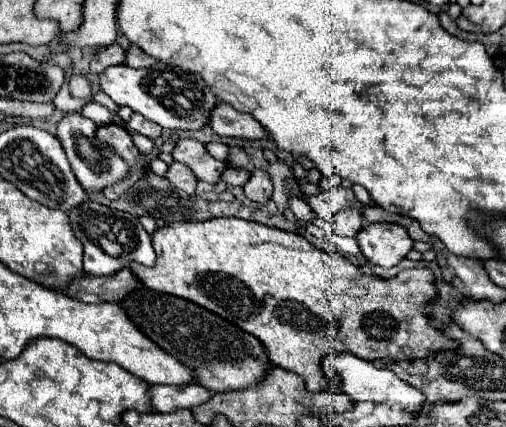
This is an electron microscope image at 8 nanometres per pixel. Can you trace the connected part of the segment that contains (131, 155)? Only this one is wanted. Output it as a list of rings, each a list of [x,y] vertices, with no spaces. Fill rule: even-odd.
[[[116,124],[100,126],[96,130],[96,138],[98,138],[98,142],[108,144],[130,168],[130,172],[128,172],[128,176],[124,180],[120,180],[116,184],[110,184],[106,188],[106,192],[104,192],[110,200],[116,200],[126,188],[130,188],[146,172],[146,168],[142,166],[142,154],[138,152],[134,142],[130,140],[130,134],[122,126],[116,126]]]

